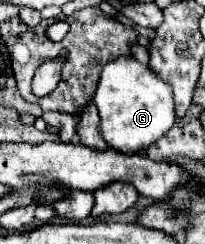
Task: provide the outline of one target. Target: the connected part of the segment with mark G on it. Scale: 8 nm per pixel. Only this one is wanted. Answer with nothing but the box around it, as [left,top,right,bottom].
[93,58,175,154]

